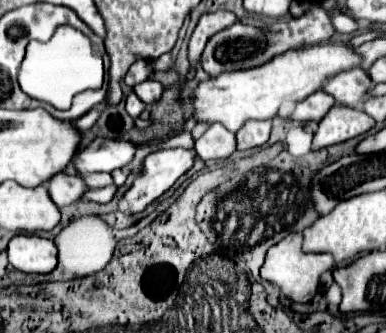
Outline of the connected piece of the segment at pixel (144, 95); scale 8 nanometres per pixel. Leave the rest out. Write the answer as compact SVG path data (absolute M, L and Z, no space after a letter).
M145 80L145 82L137 84L133 90L145 104L155 104L163 94L163 86L155 80Z

